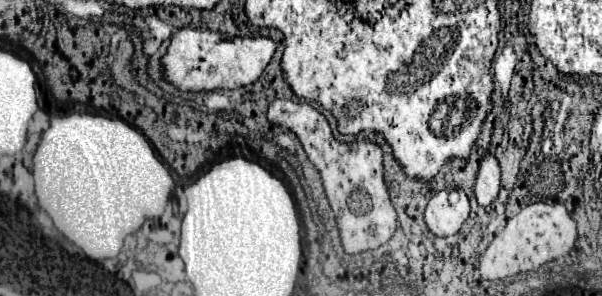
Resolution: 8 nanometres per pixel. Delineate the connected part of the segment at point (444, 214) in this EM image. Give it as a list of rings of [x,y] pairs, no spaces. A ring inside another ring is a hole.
[[[446,187],[432,195],[424,219],[434,235],[446,237],[458,233],[468,215],[470,215],[470,201],[466,193],[456,187],[454,189]]]

